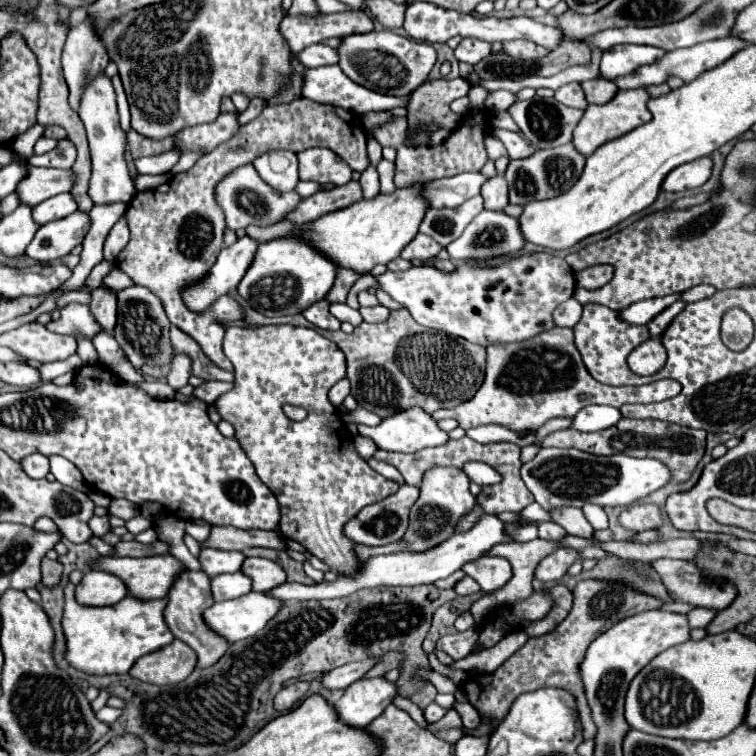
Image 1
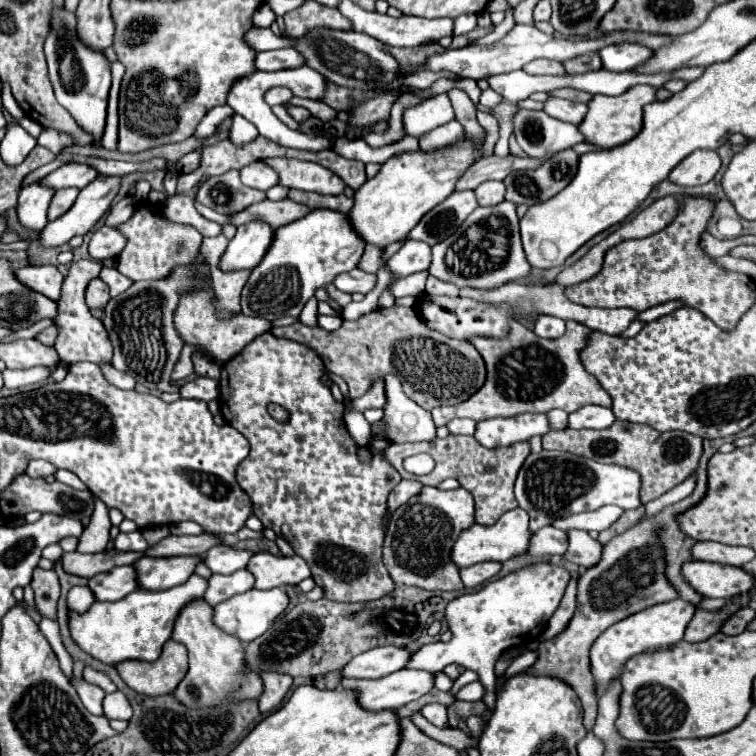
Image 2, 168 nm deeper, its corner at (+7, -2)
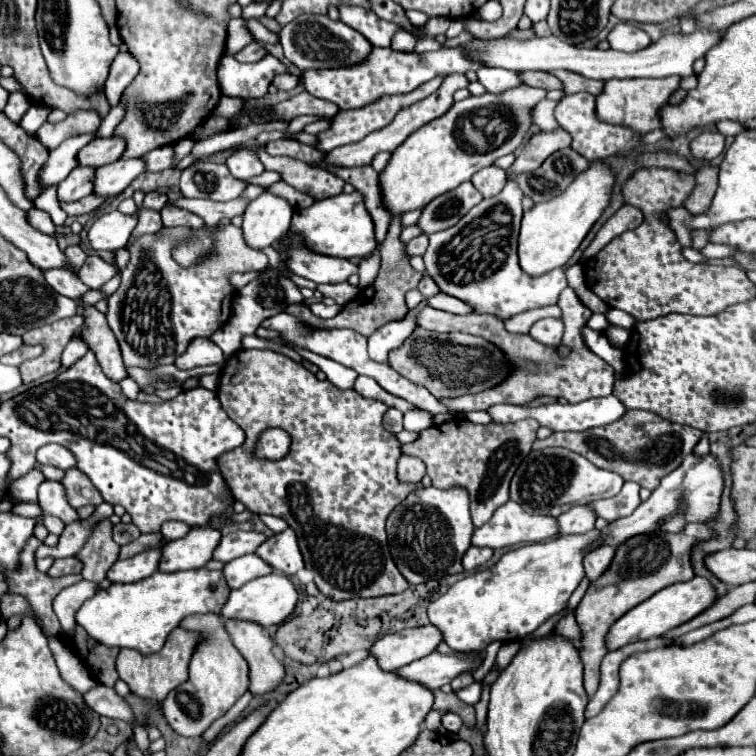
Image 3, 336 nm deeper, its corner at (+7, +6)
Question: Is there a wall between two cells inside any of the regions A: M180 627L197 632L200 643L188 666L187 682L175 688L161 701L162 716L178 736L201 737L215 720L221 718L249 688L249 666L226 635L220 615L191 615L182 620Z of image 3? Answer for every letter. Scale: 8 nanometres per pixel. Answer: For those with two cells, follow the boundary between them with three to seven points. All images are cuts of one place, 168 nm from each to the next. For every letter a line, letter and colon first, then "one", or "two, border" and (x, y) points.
A: one

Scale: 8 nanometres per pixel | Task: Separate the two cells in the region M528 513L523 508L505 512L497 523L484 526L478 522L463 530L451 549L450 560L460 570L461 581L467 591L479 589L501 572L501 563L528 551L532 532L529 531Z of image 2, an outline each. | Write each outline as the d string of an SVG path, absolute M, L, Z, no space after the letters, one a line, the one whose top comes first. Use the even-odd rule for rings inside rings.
M513 508L505 512L497 523L492 526L484 526L478 522L470 525L469 528L463 530L456 541L454 541L453 549L451 549L450 560L455 564L458 570L480 564L481 562L499 562L504 563L506 560L512 559L518 555L528 551L528 545L532 532L529 531L528 513L523 508Z
M492 561L473 564L460 570L461 581L467 591L479 589L501 572L501 566L501 563Z

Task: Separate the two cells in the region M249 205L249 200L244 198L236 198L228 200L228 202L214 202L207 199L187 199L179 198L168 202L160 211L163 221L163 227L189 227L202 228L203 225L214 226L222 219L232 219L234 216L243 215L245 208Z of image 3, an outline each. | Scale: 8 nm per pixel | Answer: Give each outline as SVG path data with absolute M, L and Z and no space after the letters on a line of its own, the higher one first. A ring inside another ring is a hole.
M179 198L169 202L172 207L182 209L197 215L203 220L206 226L214 226L222 219L232 219L234 216L243 215L245 208L249 205L249 200L236 198L228 202L214 202L207 199L187 199Z
M168 202L160 211L163 221L163 227L189 227L202 228L205 225L203 220L198 219L197 215L188 211L182 211L177 207L172 207Z

